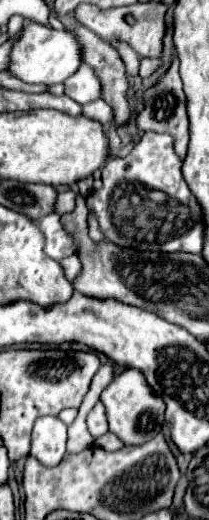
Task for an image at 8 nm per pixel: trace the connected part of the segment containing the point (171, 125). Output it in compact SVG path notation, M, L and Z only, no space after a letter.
M174 58L174 62L172 62L170 70L166 72L166 76L154 88L144 92L142 102L144 102L144 110L136 118L138 128L140 130L152 130L152 132L170 134L174 138L176 154L180 158L184 158L186 148L188 148L188 114L186 114L186 96L184 96L184 90L182 90L180 74L178 74L178 58Z

